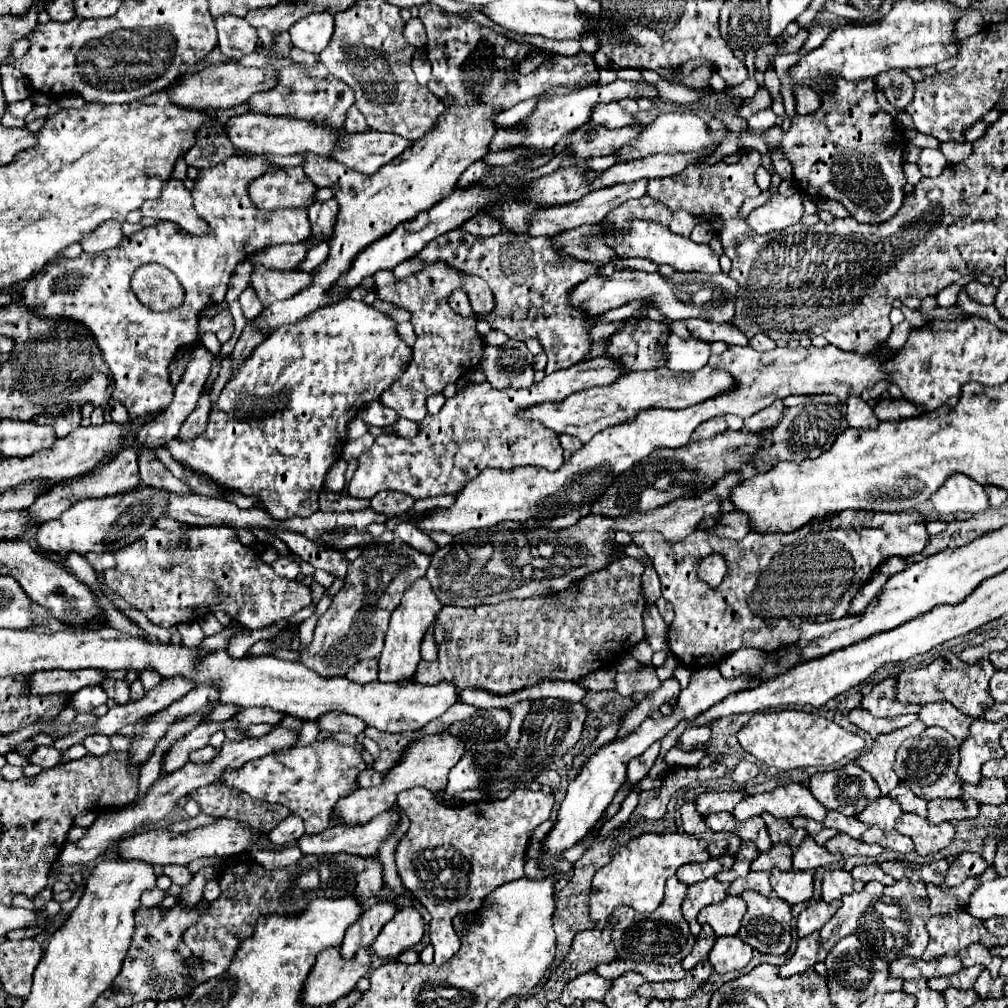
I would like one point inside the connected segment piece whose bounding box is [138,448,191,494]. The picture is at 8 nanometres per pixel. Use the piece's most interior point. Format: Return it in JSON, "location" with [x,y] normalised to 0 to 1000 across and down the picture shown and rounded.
{"location":[152,469]}

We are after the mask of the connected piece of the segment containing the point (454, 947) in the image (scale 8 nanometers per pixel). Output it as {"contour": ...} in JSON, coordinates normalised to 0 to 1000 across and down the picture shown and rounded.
{"contour":[[[408,782],[394,790],[394,798],[400,802],[400,806],[406,810],[408,819],[406,825],[400,829],[400,833],[394,839],[392,851],[394,851],[394,863],[400,873],[400,879],[406,885],[418,885],[412,887],[418,897],[426,903],[428,915],[426,915],[426,929],[428,937],[432,940],[432,956],[441,956],[457,938],[455,929],[449,921],[449,911],[453,907],[467,907],[475,903],[481,895],[481,891],[495,881],[501,875],[513,873],[521,869],[521,845],[525,831],[529,823],[545,813],[551,792],[549,788],[541,788],[537,784],[527,782],[513,782],[505,792],[501,794],[479,794],[479,796],[465,796],[457,800],[443,800],[432,794],[432,790],[424,782]]]}

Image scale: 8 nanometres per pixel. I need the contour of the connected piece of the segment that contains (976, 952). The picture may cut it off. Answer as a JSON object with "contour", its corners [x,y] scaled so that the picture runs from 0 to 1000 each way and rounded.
{"contour":[[[963,937],[959,940],[955,940],[955,944],[951,944],[951,950],[955,954],[955,958],[967,958],[967,956],[975,956],[985,970],[991,968],[991,958],[993,958],[993,950],[985,948],[975,937]]]}

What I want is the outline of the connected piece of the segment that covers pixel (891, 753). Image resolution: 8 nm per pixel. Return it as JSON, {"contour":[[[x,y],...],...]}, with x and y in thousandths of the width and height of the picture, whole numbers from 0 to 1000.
{"contour":[[[910,714],[904,720],[898,720],[894,724],[888,724],[888,726],[882,726],[882,728],[874,728],[866,736],[864,744],[850,752],[854,762],[860,764],[868,772],[868,776],[874,782],[874,788],[882,788],[892,778],[892,772],[886,766],[886,756],[888,756],[890,742],[894,740],[896,734],[900,734],[904,730],[912,730],[918,722],[920,720],[914,714]]]}

